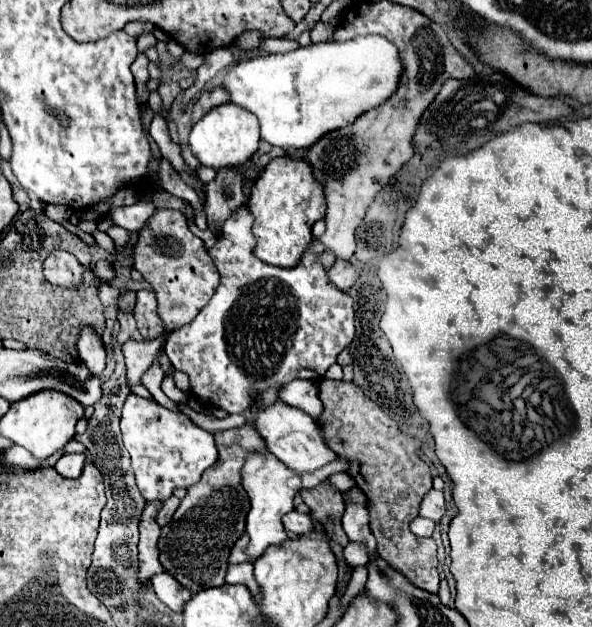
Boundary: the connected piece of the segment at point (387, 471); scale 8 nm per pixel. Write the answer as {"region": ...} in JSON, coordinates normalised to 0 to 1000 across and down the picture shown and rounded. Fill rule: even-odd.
{"region":[[[546,604],[539,611],[539,636],[546,659],[532,671],[549,707],[590,735],[590,758],[620,793],[623,841],[637,860],[640,885],[677,907],[694,930],[736,947],[742,939],[738,869],[731,860],[704,856],[691,844],[691,834],[708,821],[708,802],[731,777],[728,748],[708,729],[711,703],[681,691],[600,611]]]}

